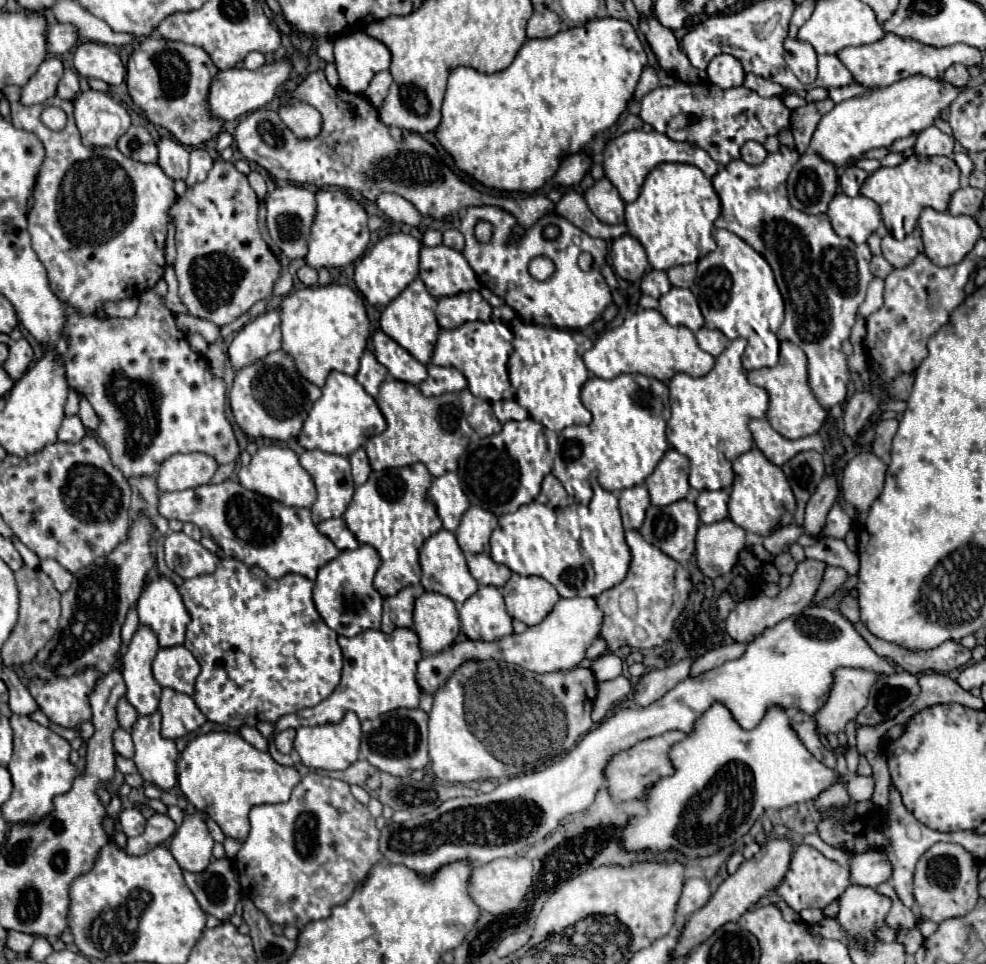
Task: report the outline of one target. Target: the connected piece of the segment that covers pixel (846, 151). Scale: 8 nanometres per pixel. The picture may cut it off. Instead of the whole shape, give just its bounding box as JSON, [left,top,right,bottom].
[810,75,966,167]

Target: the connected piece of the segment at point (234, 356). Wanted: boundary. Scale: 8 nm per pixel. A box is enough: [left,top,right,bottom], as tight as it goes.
[228,307,280,371]

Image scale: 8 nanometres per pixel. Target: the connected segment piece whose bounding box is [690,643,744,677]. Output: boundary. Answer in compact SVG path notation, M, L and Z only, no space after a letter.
M730 643L730 645L722 645L718 649L712 649L708 651L706 655L702 655L700 659L696 659L690 667L690 677L694 675L702 675L710 669L716 669L720 667L722 663L730 661L730 659L738 659L740 655L744 653L744 645L742 643Z

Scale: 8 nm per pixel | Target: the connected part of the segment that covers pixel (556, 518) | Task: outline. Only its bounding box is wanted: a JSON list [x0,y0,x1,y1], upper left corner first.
[490,483,630,597]

